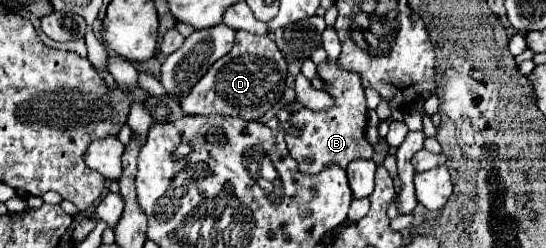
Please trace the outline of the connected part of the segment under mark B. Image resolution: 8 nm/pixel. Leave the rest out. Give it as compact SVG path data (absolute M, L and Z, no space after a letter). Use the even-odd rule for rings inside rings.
M325 61L317 65L317 77L323 79L323 91L329 93L335 103L329 109L313 111L301 109L289 117L289 125L297 129L291 133L285 129L285 143L291 157L299 163L301 173L319 173L329 165L339 165L347 169L353 159L373 159L373 145L365 139L367 129L367 107L365 107L365 89L357 73L345 71L337 61ZM307 159L313 159L311 163Z

